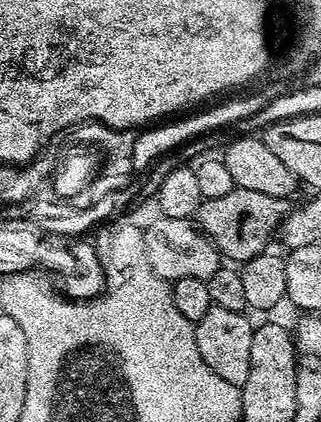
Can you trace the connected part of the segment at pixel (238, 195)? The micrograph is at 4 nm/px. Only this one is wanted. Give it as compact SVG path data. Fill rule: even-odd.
M234 187L222 198L201 200L196 208L194 223L228 262L243 262L254 258L269 247L277 235L284 217L290 211L285 198L271 197L259 190L242 190ZM237 260L237 261L234 261Z

